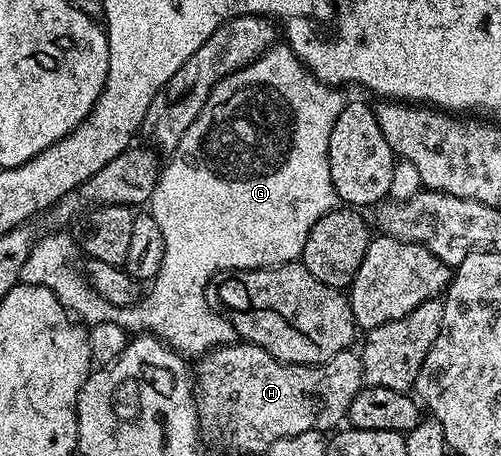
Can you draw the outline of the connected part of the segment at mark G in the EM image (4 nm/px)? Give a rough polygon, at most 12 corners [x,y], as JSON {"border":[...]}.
{"border":[[281,42],[210,91],[147,208],[163,266],[107,302],[68,233],[20,272],[186,358],[212,276],[296,261],[338,207],[347,96]]}

